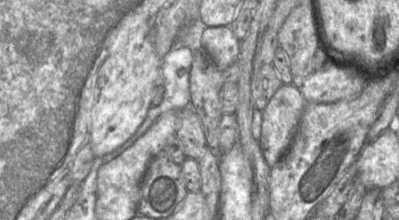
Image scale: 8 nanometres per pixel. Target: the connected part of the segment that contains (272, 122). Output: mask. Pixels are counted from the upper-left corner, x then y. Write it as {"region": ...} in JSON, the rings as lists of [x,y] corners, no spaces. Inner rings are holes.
{"region":[[[283,84],[263,110],[260,146],[272,168],[289,148],[300,123],[306,101],[293,84]]]}

